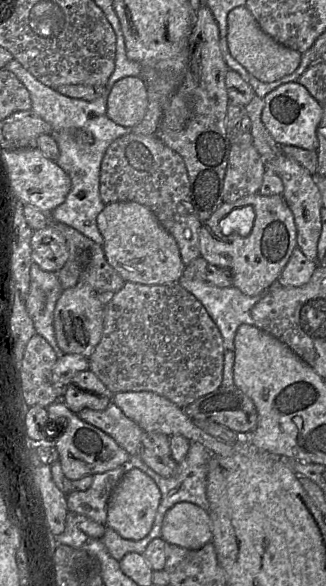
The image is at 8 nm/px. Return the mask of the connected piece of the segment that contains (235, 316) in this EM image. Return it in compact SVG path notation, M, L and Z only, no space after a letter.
M198 279L178 283L204 306L222 335L226 351L234 350L234 338L241 324L254 325L253 306L269 293L282 288L276 280L260 294L248 296L235 287L220 288Z

